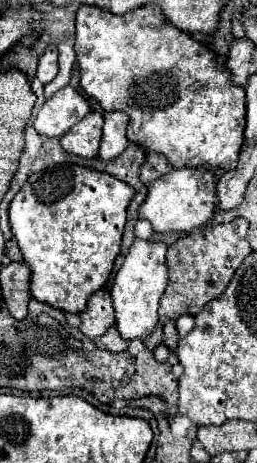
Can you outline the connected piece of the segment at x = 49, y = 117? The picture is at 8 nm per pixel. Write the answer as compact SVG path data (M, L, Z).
M70 85L50 97L34 119L34 129L46 137L62 137L90 111L88 101Z

